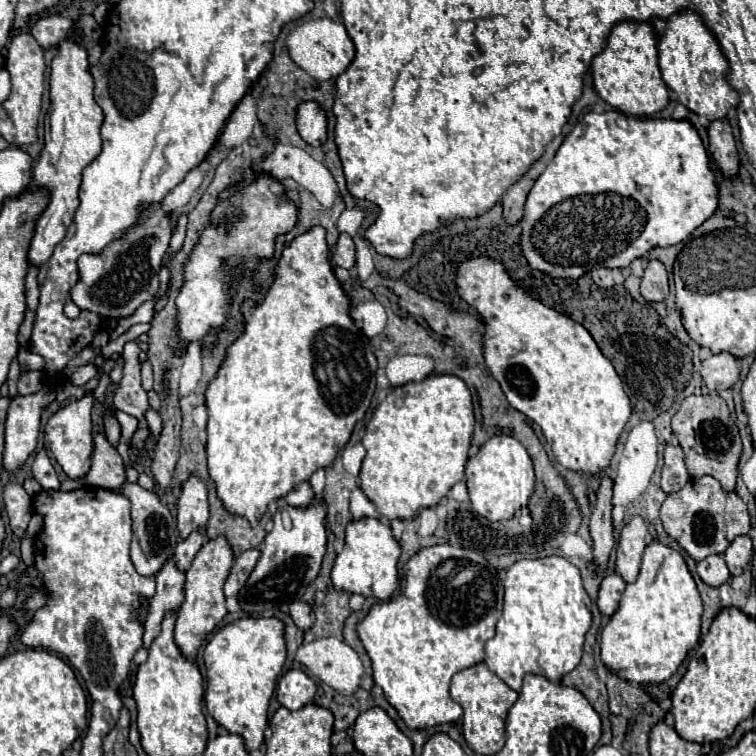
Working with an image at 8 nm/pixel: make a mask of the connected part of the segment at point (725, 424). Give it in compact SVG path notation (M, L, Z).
M717 393L691 395L681 403L671 425L673 425L673 435L677 437L685 453L685 465L689 475L691 477L711 475L721 483L725 491L733 491L737 479L737 463L743 449L741 449L739 429L729 415L727 403Z

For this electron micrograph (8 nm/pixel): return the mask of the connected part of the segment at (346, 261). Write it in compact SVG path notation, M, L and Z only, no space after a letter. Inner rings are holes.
M347 233L339 235L339 241L337 241L337 247L333 253L333 263L343 269L351 269L355 265L355 243L353 243L351 235L347 235Z

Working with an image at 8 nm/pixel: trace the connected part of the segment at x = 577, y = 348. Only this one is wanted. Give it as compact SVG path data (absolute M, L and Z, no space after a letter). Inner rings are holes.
M487 257L463 265L463 273L459 273L459 293L463 293L463 299L475 305L485 319L485 363L499 381L509 405L541 427L559 465L573 473L599 477L615 455L615 445L631 417L631 405L615 367L603 357L587 329L571 321L571 317L527 297L523 289L515 289L515 281L503 273L503 265L499 265L499 261L487 261Z

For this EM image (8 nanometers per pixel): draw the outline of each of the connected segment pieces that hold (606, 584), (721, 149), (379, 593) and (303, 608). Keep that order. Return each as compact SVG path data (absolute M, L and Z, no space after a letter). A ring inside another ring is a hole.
M617 573L605 575L601 589L599 589L599 599L597 599L597 605L603 615L611 617L619 609L619 601L621 601L625 587L627 587L627 583Z
M713 121L709 125L709 151L725 177L735 177L739 173L739 155L727 121Z
M359 519L347 525L347 539L343 551L337 555L331 571L331 581L337 591L357 593L387 601L397 589L397 561L401 547L391 535L391 527L379 519Z
M295 601L291 603L291 619L295 621L295 625L301 629L301 631L309 631L311 625L313 625L313 615L311 615L311 607L303 601Z

